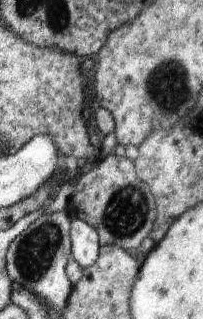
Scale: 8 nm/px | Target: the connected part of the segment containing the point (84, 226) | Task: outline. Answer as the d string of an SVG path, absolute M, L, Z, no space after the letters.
M74 214L68 216L71 223L72 252L75 261L83 268L90 268L100 256L99 234L93 226Z

